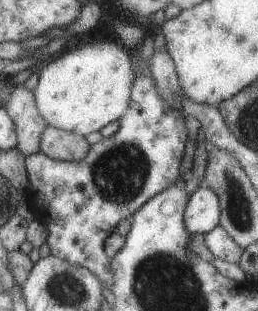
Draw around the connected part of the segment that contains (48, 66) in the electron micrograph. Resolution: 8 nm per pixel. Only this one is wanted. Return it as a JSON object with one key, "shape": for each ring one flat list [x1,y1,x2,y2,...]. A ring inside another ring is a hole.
{"shape":[[88,36,85,41,65,49,61,55,46,60,39,73,34,95,47,126,87,137,121,120,129,109,135,73,130,52,118,39,99,41]]}

